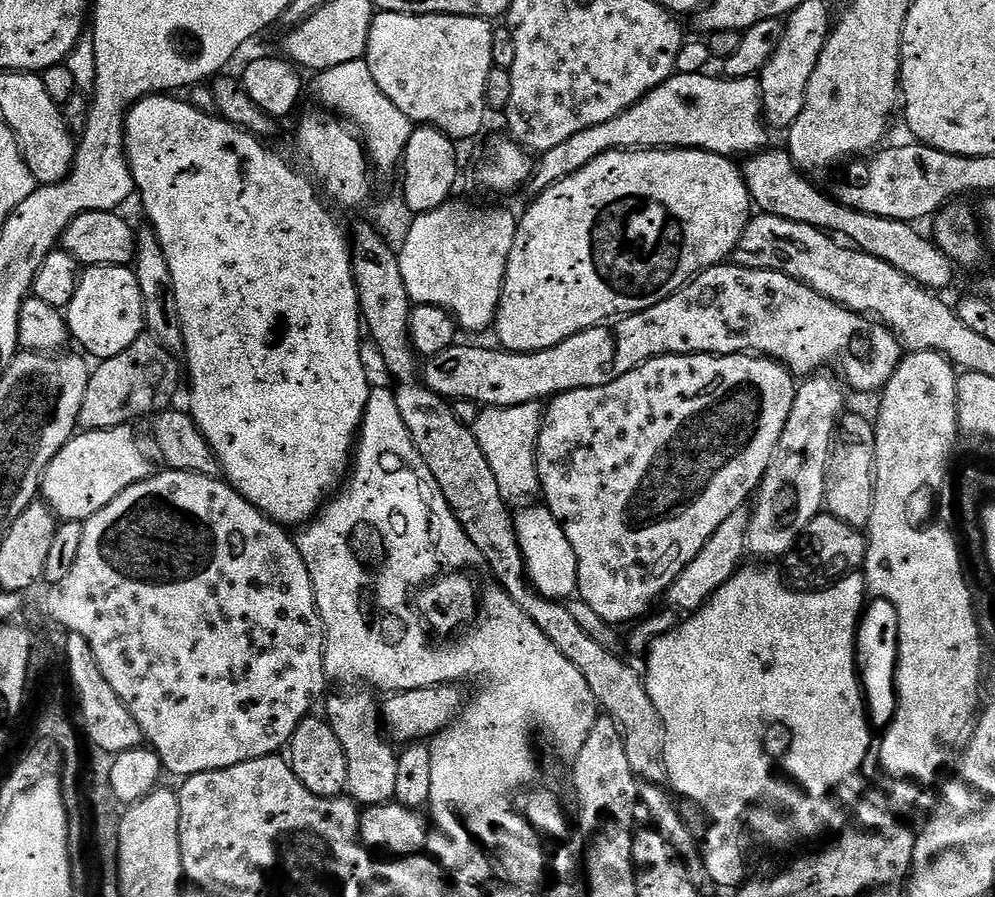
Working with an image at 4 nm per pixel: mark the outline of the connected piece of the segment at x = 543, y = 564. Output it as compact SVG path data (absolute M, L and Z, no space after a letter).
M532 506L521 507L524 509L522 509L520 513L517 511L514 516L516 537L518 538L518 546L522 550L524 571L528 577L528 581L530 581L533 588L543 594L547 600L555 600L557 602L567 601L569 599L567 596L575 597L577 595L578 562L574 554L574 546L570 546L570 538L566 538L562 526L558 522L558 518L554 518L554 514L547 506L539 506L540 508L528 507Z

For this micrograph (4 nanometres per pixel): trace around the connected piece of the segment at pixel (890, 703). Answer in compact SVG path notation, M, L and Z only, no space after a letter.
M863 596L860 600L860 608L856 608L856 624L852 624L852 680L856 680L856 696L860 696L860 716L864 716L864 732L868 732L868 745L873 750L878 750L886 743L887 733L895 724L895 715L898 714L898 702L896 700L896 680L890 676L892 660L894 660L894 636L896 630L896 614L888 606L886 598Z

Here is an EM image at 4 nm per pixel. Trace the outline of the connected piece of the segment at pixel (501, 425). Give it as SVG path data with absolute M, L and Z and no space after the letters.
M536 402L509 408L485 407L478 414L478 422L474 426L476 441L478 446L482 446L482 454L486 454L486 462L490 462L490 470L494 470L494 478L498 478L498 486L505 501L528 502L532 495L540 492L536 469L536 439L540 433L541 419L542 408Z

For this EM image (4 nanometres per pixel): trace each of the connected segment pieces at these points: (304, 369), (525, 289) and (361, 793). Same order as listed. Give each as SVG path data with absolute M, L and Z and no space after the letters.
M153 94L137 100L123 117L122 139L124 155L128 157L132 180L136 183L138 200L140 196L144 203L144 212L148 215L145 216L147 223L156 231L158 242L166 254L166 262L170 266L170 278L174 278L174 302L178 306L184 339L182 356L183 359L188 359L186 384L187 387L188 384L192 387L190 415L206 442L210 442L220 463L223 479L227 483L277 524L304 526L324 507L324 492L335 493L350 471L350 461L354 456L360 423L364 421L370 391L368 372L364 369L364 356L360 353L362 317L356 279L352 273L350 236L349 233L348 236L344 233L335 214L324 205L324 200L316 193L311 178L306 173L299 172L286 157L267 148L264 145L267 143L261 137L237 128L229 120L211 111L203 112L184 100L175 100L176 98L172 94Z
M638 148L635 150L613 150L586 162L574 174L554 182L546 191L535 197L536 201L519 217L514 234L513 249L510 250L506 266L504 285L501 288L500 305L497 307L494 331L500 339L499 347L510 352L541 352L566 342L574 334L587 328L601 327L605 322L632 316L650 306L658 306L675 292L679 292L705 268L723 264L736 251L736 244L742 238L748 225L754 205L741 165L735 159L704 152L701 148Z
M356 686L351 690L340 690L337 696L327 697L326 719L334 734L338 734L338 742L342 742L346 754L347 795L360 806L390 804L396 799L394 785L398 752L382 731L382 708L371 695L375 696L371 691Z

